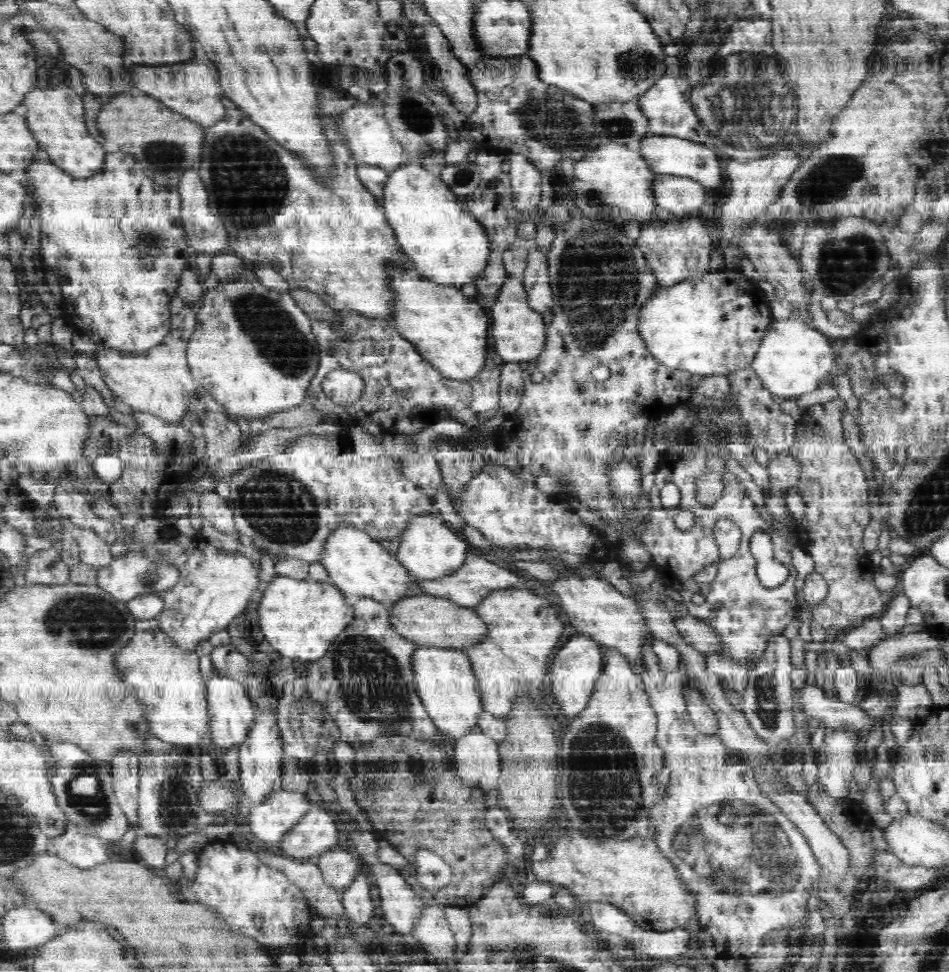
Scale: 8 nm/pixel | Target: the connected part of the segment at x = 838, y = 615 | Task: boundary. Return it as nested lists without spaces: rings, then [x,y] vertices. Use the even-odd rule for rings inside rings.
[[[841,397],[814,404],[807,409],[797,423],[793,442],[793,453],[802,463],[802,474],[795,491],[807,501],[805,518],[798,523],[798,544],[814,559],[815,570],[823,573],[829,584],[829,593],[820,610],[814,613],[813,621],[822,625],[829,639],[837,635],[845,635],[848,631],[864,626],[873,617],[886,612],[892,602],[892,590],[879,590],[874,583],[875,565],[870,561],[870,553],[863,541],[866,526],[874,519],[870,515],[870,484],[862,464],[854,456],[852,448],[846,440],[846,430],[842,424],[842,416],[846,412],[846,402]]]

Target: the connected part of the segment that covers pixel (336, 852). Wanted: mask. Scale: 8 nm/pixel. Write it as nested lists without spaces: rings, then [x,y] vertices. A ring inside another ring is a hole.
[[[328,848],[326,852],[319,853],[318,868],[327,884],[335,886],[338,893],[343,893],[363,867],[352,853],[342,848]]]

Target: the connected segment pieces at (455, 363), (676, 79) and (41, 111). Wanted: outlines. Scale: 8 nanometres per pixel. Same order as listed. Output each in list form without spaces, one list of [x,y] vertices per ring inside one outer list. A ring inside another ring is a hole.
[[[409,271],[408,274],[397,274],[393,286],[397,291],[397,312],[396,318],[392,320],[397,329],[412,339],[420,347],[420,351],[425,355],[426,360],[433,364],[444,377],[455,381],[477,380],[485,372],[486,356],[488,356],[488,316],[487,308],[480,299],[468,298],[456,285],[444,286],[430,279],[420,278],[415,271]]]
[[[683,71],[679,76],[665,74],[656,84],[647,90],[639,99],[641,109],[650,120],[650,133],[652,135],[673,135],[678,138],[694,140],[694,142],[706,142],[706,128],[700,124],[692,102],[692,92],[696,88],[702,88],[703,83],[693,85]]]
[[[60,84],[54,89],[36,89],[23,102],[27,108],[27,120],[36,139],[48,152],[50,162],[74,178],[90,178],[105,169],[109,155],[103,146],[98,144],[86,128],[85,106],[82,97],[70,87]]]

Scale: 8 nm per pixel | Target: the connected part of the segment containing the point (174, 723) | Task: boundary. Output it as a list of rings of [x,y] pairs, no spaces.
[[[142,630],[117,662],[125,672],[126,683],[136,687],[152,718],[153,736],[165,743],[186,747],[187,753],[197,751],[200,744],[214,743],[212,718],[209,715],[207,683],[200,673],[200,656],[195,649],[182,648],[173,636],[160,630]]]

